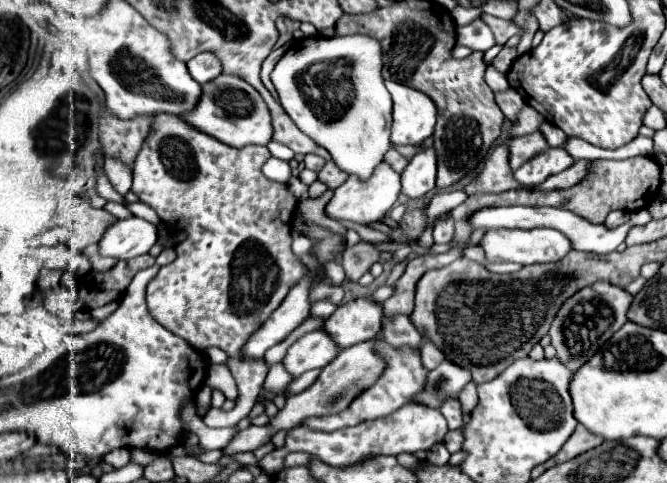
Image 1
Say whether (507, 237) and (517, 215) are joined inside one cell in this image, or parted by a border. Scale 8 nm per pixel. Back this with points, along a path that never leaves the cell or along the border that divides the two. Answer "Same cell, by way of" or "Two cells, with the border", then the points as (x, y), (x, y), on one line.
Two cells, with the border (487, 231), (501, 227), (521, 229), (553, 228), (554, 230), (559, 230), (563, 235), (566, 235), (570, 239), (573, 249)

